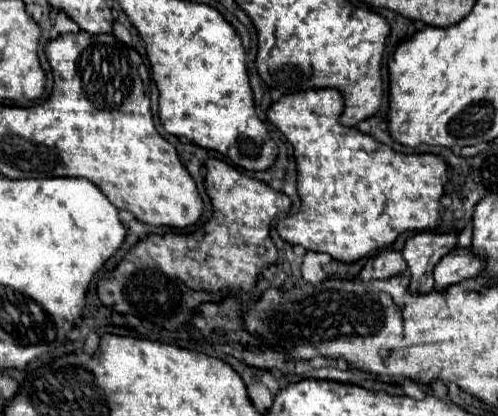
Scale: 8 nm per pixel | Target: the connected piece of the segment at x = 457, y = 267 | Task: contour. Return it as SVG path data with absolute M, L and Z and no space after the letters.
M454 248L434 268L434 290L444 292L448 286L480 274L480 262L468 254L468 248Z

